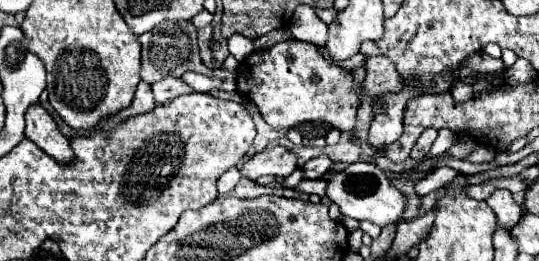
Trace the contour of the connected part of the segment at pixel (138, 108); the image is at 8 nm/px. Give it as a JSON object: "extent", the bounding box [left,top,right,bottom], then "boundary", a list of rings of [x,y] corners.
{"extent":[104,81,156,131],"boundary":[[[142,81],[142,83],[138,85],[138,89],[136,89],[136,95],[134,95],[132,105],[130,105],[128,109],[120,111],[118,115],[106,119],[106,121],[104,121],[104,131],[110,129],[114,123],[120,123],[120,121],[124,121],[124,119],[128,119],[128,117],[134,117],[134,115],[140,115],[140,113],[148,113],[148,111],[152,111],[154,107],[156,107],[156,103],[154,103],[154,95],[152,95],[150,83]]]}

